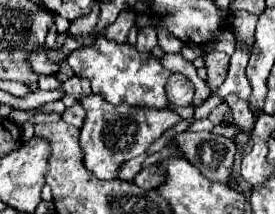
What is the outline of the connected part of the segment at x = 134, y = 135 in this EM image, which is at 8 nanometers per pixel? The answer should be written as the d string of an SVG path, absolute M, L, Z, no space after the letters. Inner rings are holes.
M90 94L82 100L86 117L80 129L79 144L84 152L84 166L100 180L116 178L116 170L122 162L140 156L148 146L158 140L168 128L172 128L180 116L172 110L140 110L132 106L110 106L102 96Z

